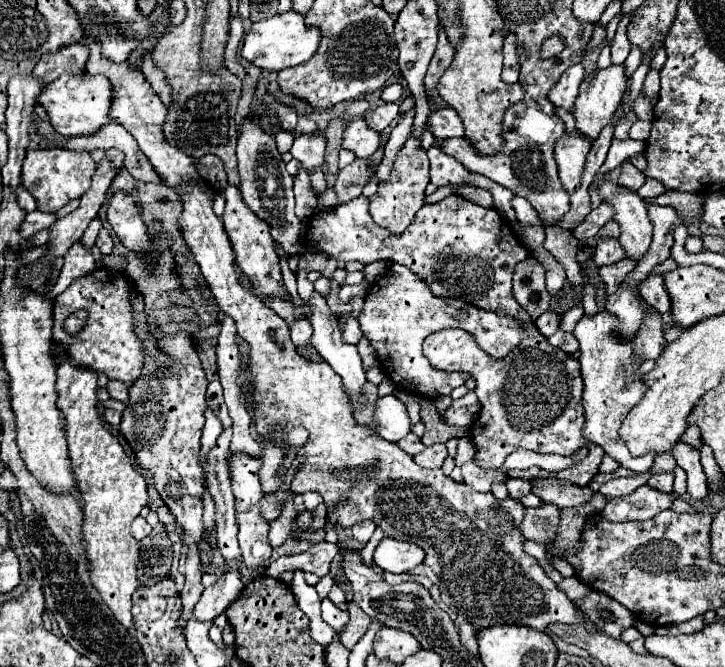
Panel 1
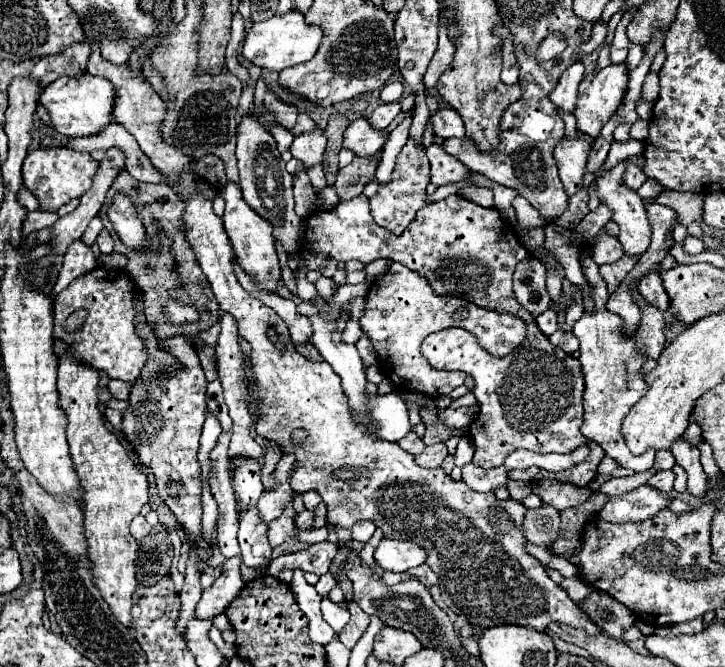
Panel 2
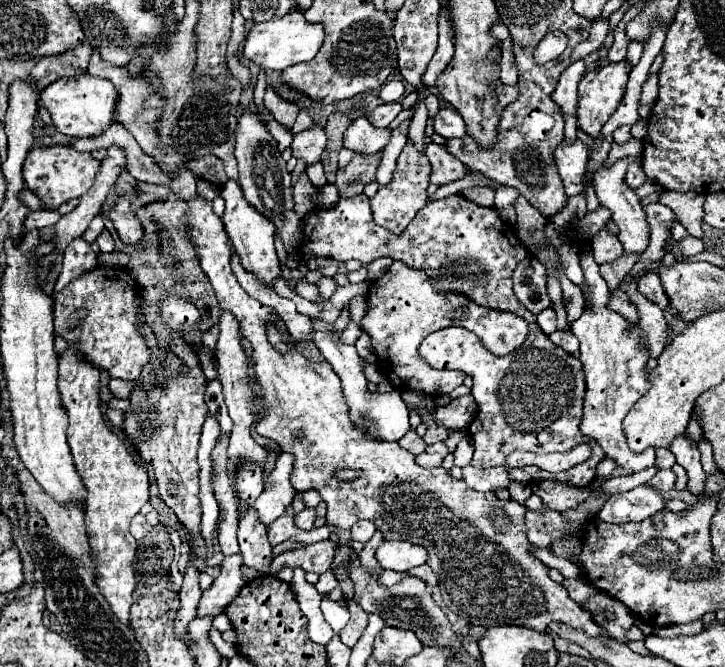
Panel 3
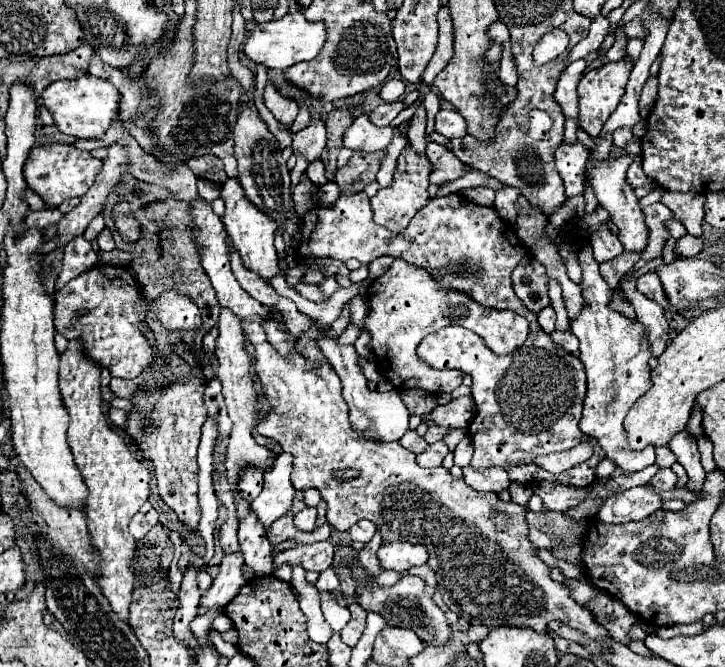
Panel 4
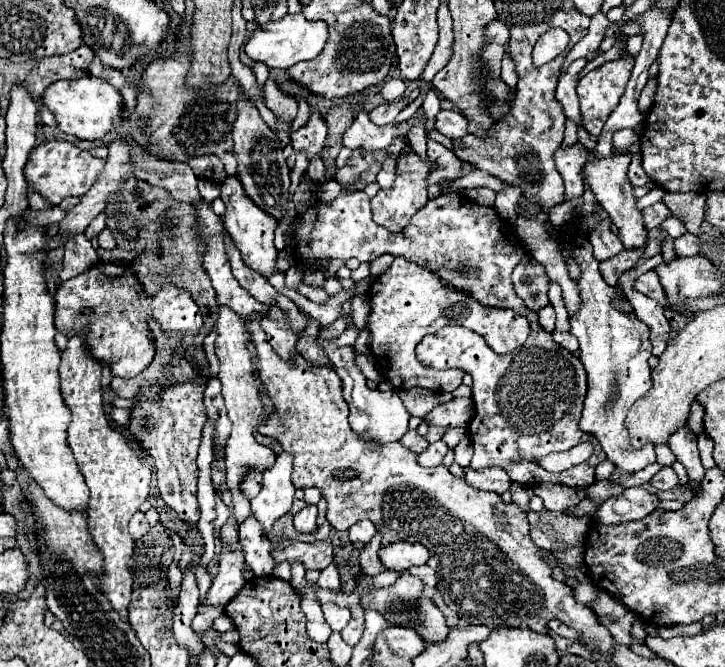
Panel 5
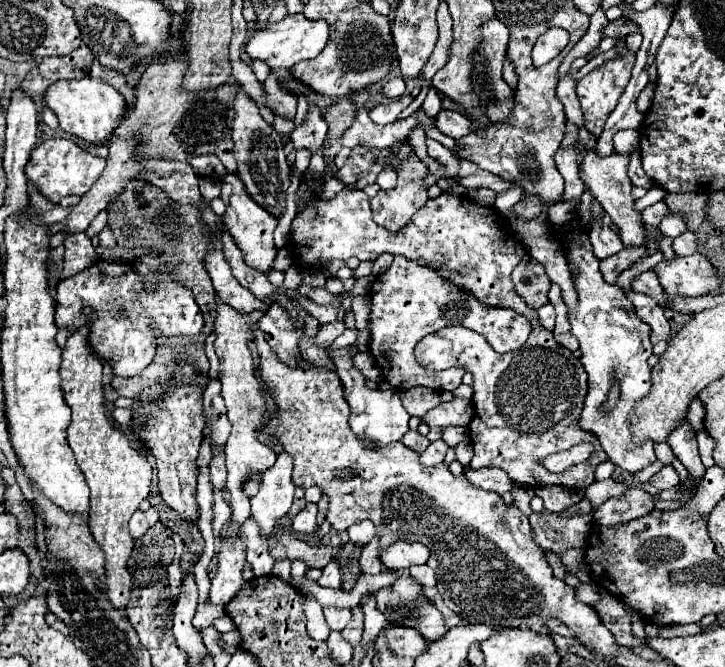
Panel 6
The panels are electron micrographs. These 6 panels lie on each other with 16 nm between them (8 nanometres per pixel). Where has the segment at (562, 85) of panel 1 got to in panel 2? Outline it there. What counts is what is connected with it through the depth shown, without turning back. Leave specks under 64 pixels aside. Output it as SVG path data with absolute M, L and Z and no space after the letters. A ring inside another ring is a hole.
M578 60L564 70L556 88L552 90L552 102L566 114L574 114L578 100L578 84L584 78L584 62Z

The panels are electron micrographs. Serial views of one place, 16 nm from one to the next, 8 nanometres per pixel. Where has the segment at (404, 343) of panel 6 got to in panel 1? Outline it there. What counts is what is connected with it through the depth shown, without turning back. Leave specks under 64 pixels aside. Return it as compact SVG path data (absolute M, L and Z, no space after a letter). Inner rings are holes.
M392 264L388 272L372 284L358 322L364 336L372 342L376 354L380 356L384 372L392 378L396 388L416 394L420 392L428 398L448 396L468 378L466 372L444 372L444 370L436 372L434 376L434 368L426 362L422 354L422 342L428 334L444 328L462 328L470 332L480 344L480 348L484 348L484 352L488 352L494 358L508 356L524 338L524 324L520 324L518 318L486 312L460 298L434 296L428 284L402 264Z

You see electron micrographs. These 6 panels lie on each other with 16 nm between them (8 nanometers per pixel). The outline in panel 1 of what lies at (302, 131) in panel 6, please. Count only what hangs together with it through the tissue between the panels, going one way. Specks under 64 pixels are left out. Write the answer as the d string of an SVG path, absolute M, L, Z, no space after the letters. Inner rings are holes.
M316 130L310 134L296 136L290 152L298 162L302 162L304 170L312 170L316 166L322 166L324 148L326 148L326 138L324 138L322 130Z

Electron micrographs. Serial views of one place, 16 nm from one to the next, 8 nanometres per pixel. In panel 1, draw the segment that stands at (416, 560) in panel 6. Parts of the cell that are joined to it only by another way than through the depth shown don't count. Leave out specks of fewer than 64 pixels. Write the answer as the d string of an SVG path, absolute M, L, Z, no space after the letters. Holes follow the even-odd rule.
M382 538L374 552L374 562L386 570L386 572L408 572L410 568L422 564L426 558L426 552L418 548L416 544L408 546L408 542L402 540L392 540L392 538Z

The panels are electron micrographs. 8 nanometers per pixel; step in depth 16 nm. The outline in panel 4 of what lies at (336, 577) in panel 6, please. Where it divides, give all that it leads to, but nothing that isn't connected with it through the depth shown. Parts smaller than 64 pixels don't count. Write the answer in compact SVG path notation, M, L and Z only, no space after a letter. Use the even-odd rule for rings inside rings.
M328 566L328 568L320 574L320 578L318 578L318 582L316 582L316 588L318 588L318 590L336 590L338 586L340 586L340 580L338 580L336 568L334 568L334 566Z

